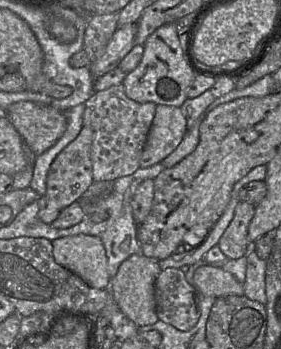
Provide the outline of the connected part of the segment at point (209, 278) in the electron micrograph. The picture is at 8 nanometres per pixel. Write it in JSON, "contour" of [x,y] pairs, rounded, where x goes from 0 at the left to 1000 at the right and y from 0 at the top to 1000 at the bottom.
{"contour":[[[715,762],[690,779],[687,797],[705,828],[730,848],[776,854],[808,845],[868,845],[865,811],[790,765]]]}

